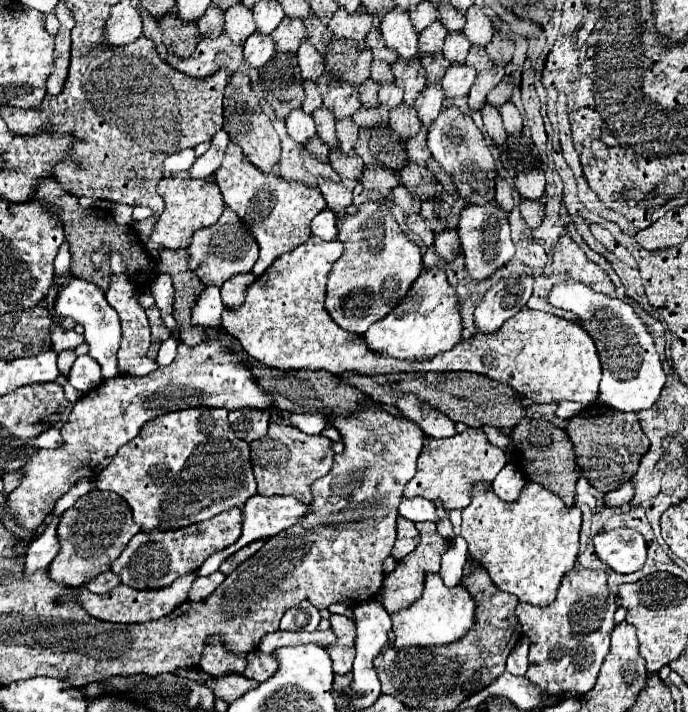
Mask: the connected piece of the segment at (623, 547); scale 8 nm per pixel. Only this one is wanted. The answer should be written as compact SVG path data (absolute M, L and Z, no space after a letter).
M600 531L592 539L592 545L596 557L614 573L638 571L646 561L646 541L638 531Z

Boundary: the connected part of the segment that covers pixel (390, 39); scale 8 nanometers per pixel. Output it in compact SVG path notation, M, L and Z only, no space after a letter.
M398 7L390 11L382 19L380 31L388 49L392 49L398 57L402 57L404 61L412 61L414 57L418 57L418 35L414 33L406 11Z

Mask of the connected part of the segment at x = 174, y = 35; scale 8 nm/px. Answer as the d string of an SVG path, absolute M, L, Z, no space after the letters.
M174 13L164 15L158 23L168 51L178 55L180 59L188 59L196 49L196 35L198 35L196 23L178 23Z

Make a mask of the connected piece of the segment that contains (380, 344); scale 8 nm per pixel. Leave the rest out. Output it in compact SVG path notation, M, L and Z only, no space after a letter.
M424 269L422 275L416 279L414 287L410 289L410 295L406 295L406 299L402 299L402 303L390 315L386 315L386 319L374 323L364 333L364 341L366 347L376 355L422 361L432 359L438 353L450 351L460 341L460 335L462 323L458 315L458 301L454 289L448 287L442 269Z

